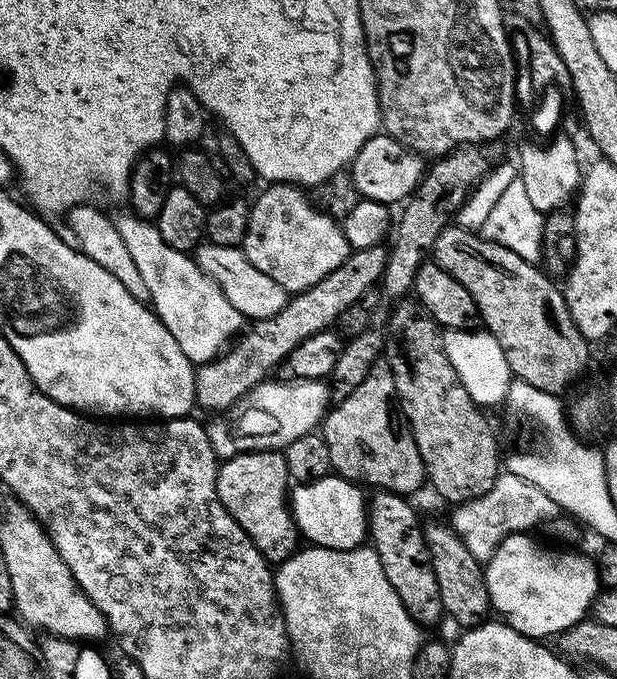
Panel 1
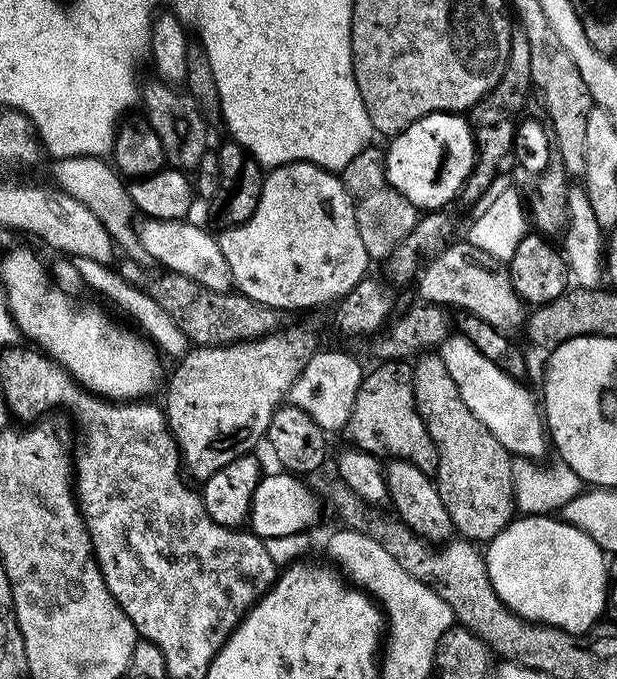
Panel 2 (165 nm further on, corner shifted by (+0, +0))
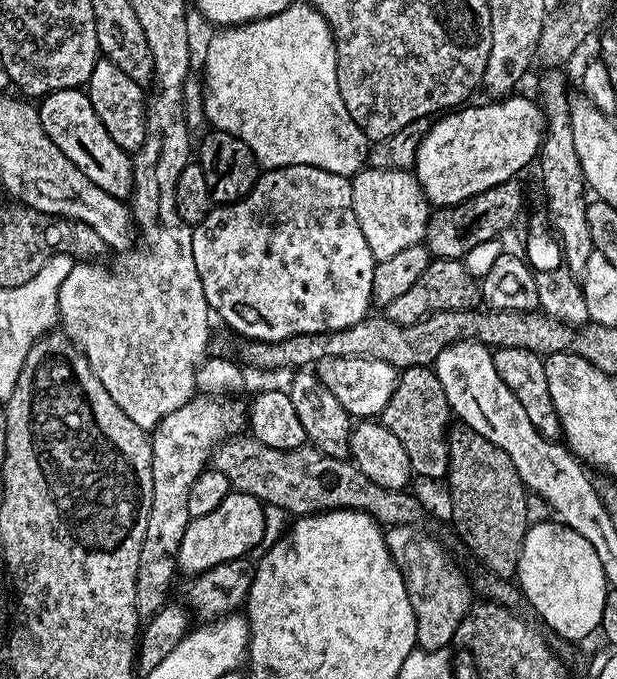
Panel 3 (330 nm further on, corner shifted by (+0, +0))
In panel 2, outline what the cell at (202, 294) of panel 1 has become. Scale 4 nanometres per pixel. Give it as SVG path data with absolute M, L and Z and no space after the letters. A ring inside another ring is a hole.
M62 156L55 161L52 168L52 176L55 187L61 192L70 194L78 202L82 202L99 220L106 226L106 230L112 235L113 241L121 249L128 251L132 258L139 257L142 249L135 231L128 229L128 215L133 215L134 205L128 197L128 189L125 181L117 174L116 170L103 159L94 156Z

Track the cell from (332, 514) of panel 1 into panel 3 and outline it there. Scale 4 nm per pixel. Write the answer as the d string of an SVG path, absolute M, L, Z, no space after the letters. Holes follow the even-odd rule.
M230 491L220 505L210 514L193 516L182 534L182 546L178 546L176 567L185 577L199 576L219 564L228 564L249 555L252 547L258 546L263 536L264 507L258 498L245 492Z

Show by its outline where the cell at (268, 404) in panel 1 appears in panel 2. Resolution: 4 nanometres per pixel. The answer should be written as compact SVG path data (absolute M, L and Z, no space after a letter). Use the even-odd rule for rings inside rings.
M317 351L316 355L310 358L306 370L302 370L298 382L294 382L290 393L290 403L298 406L306 414L310 414L310 418L314 418L314 422L318 422L318 426L322 426L325 432L335 434L339 428L340 431L347 429L350 410L354 410L354 398L358 394L358 386L364 381L365 375L365 369L360 369L359 362L350 353Z

